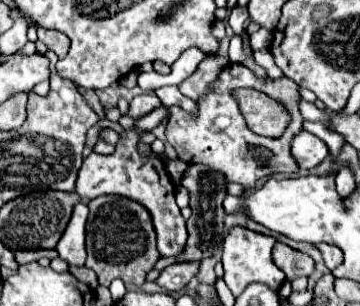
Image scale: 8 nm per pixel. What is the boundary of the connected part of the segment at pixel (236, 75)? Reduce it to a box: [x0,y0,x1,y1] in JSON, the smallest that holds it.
[165,65,303,189]

